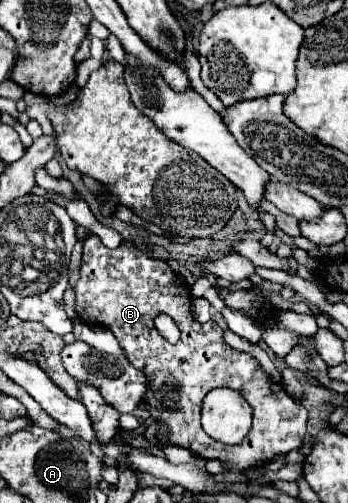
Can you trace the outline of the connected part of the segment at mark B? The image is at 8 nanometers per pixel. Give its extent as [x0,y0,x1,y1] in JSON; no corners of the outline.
[74,234,308,470]

